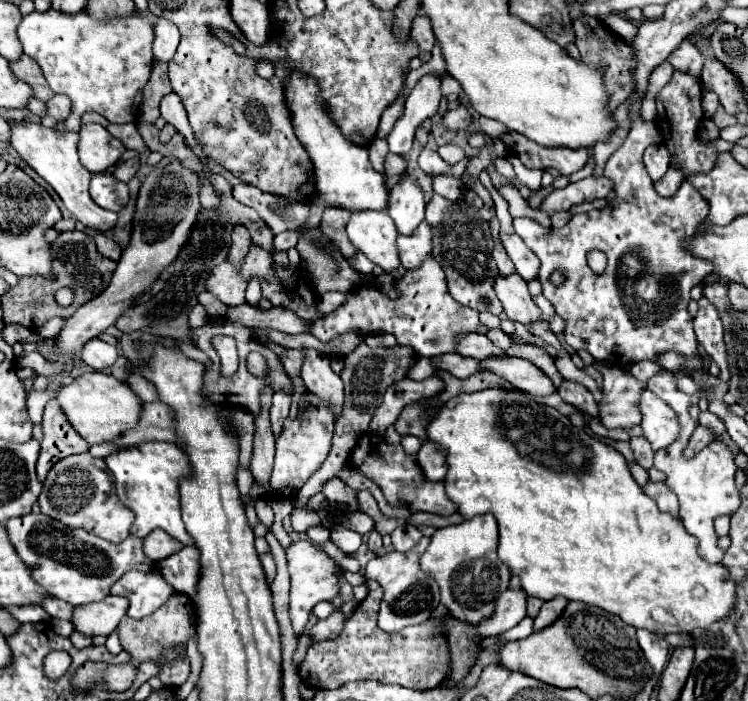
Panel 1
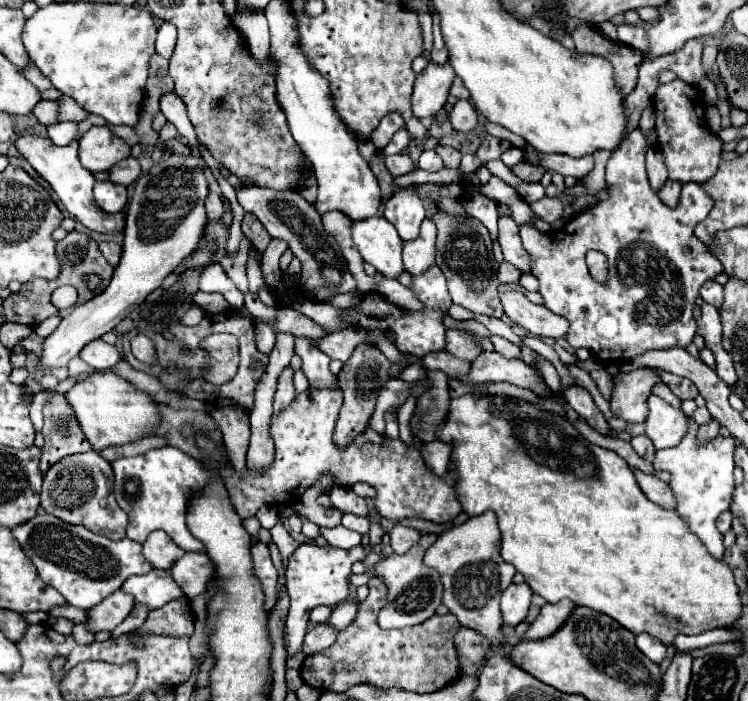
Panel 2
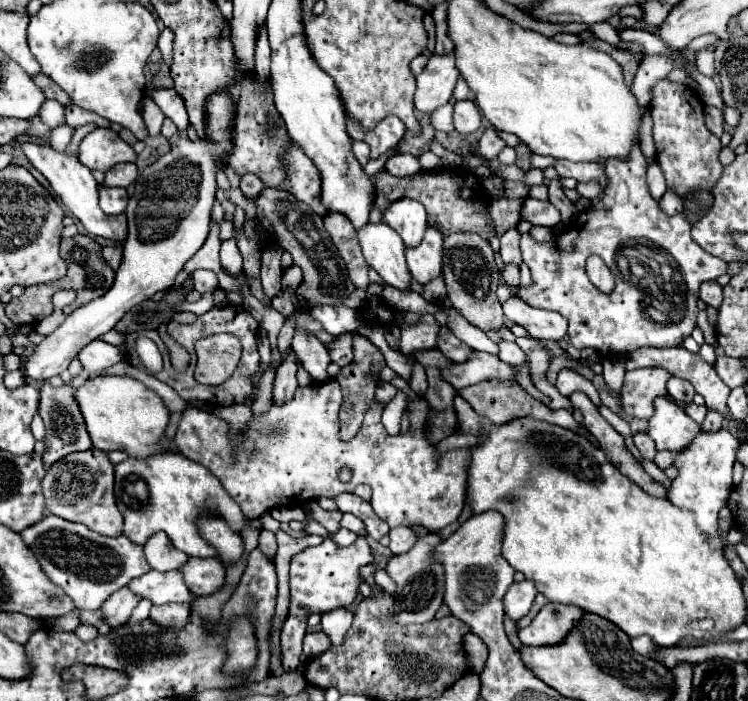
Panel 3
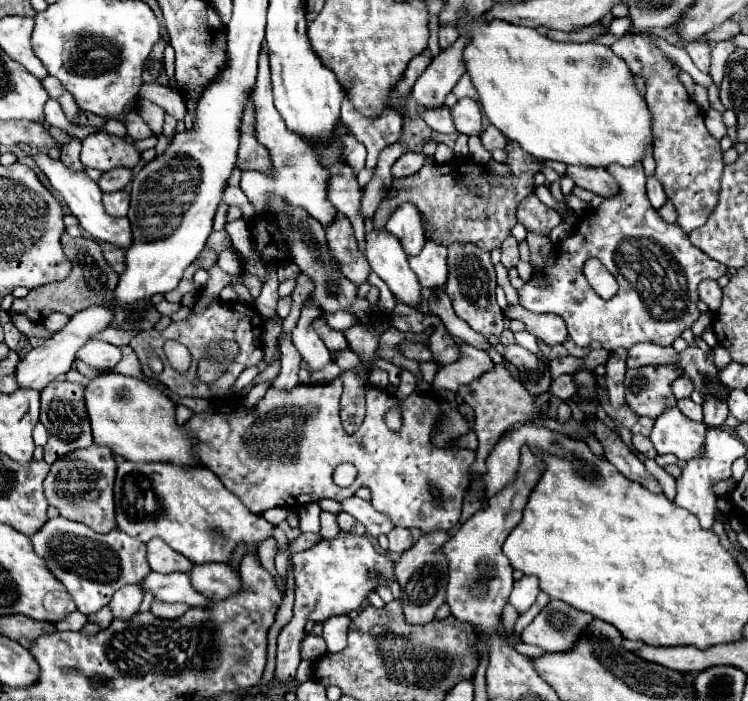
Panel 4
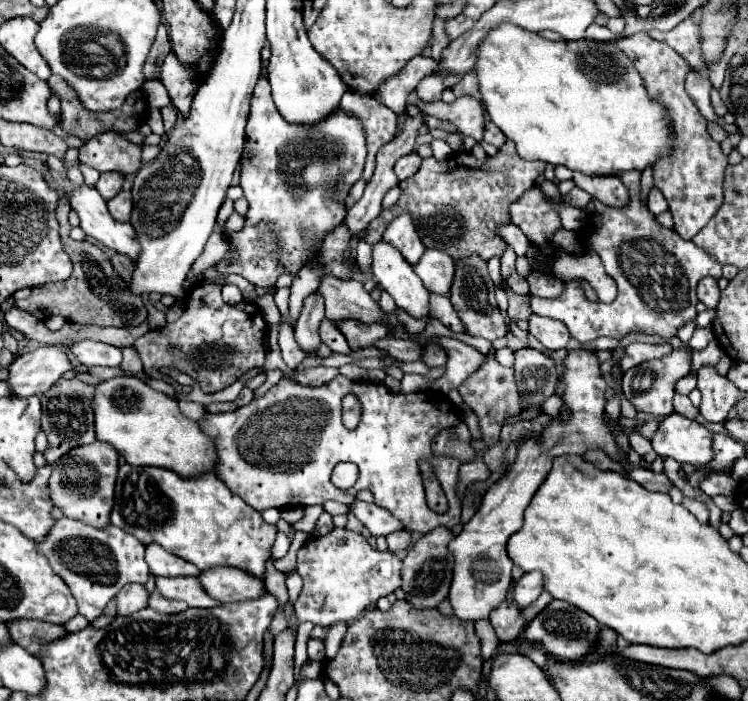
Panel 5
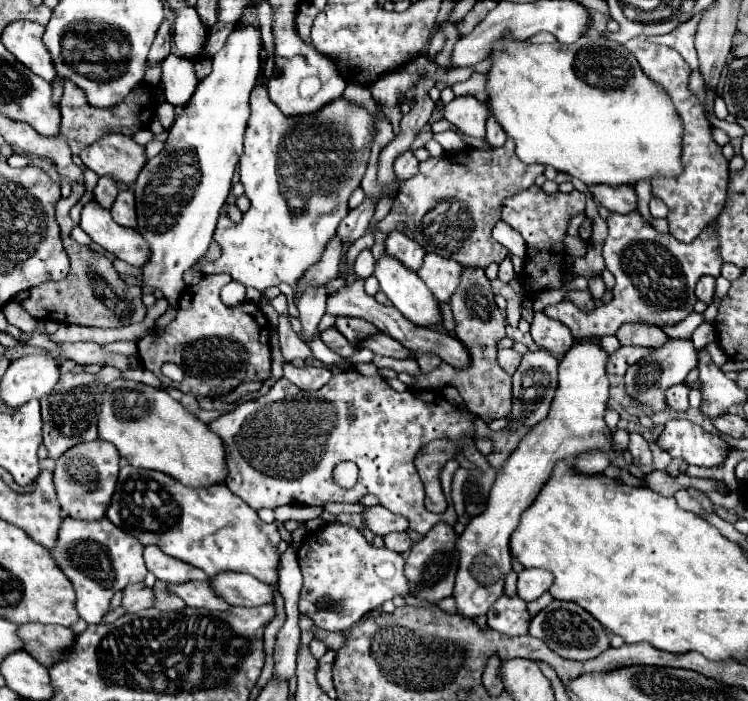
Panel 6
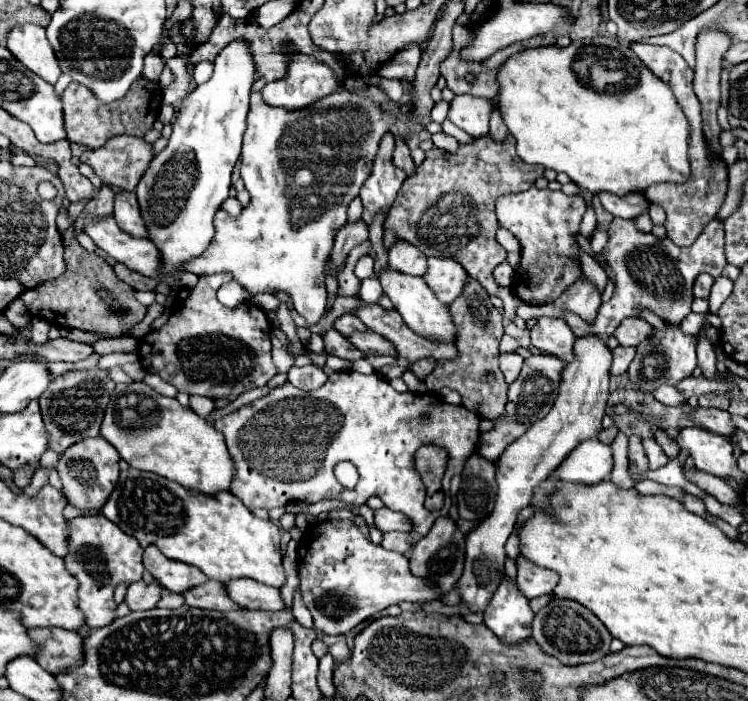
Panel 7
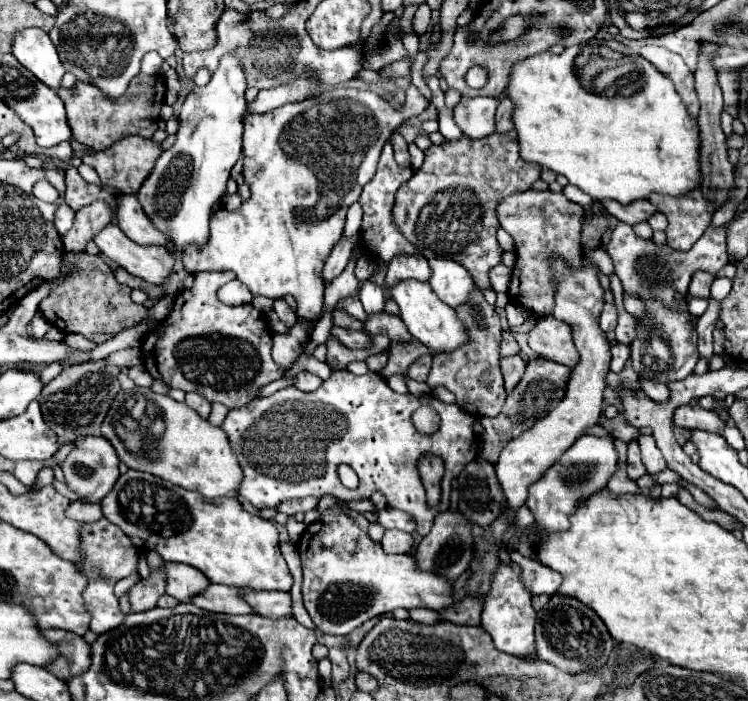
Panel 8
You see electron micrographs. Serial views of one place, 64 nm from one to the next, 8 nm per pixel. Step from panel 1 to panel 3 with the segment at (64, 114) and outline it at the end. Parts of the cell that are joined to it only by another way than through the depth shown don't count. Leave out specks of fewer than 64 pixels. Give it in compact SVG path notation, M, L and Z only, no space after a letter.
M76 104L66 106L66 124L68 126L78 128L78 126L84 126L84 124L90 124L90 122L96 124L96 126L100 126L100 128L108 128L110 126L110 122L106 118L102 118L102 116L98 116L94 112L78 108Z

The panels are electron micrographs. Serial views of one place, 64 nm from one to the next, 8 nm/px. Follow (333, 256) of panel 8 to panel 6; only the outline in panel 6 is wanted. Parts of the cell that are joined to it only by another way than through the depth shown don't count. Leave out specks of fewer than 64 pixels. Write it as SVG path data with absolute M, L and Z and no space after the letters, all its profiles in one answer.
M366 198L364 204L358 206L356 210L350 210L350 214L338 226L336 236L340 238L340 242L344 246L350 246L358 238L362 238L368 230L368 224L370 224L372 216L374 216L374 204L370 202L370 198Z

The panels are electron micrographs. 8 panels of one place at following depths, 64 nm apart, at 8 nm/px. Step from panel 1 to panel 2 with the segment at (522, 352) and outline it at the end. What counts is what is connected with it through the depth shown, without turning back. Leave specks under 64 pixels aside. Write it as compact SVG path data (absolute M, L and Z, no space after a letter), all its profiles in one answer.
M536 356L536 360L538 360L538 366L540 366L540 370L542 370L544 382L550 386L552 392L560 392L560 378L558 378L558 374L556 374L556 368L554 368L548 360L544 360L542 356Z

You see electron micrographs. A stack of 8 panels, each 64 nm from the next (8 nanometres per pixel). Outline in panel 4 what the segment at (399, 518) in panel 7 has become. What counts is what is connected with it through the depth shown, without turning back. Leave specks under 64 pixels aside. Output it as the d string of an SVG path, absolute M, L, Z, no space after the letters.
M358 496L346 498L346 500L342 502L342 508L344 508L344 512L348 512L350 516L354 516L358 522L362 522L374 538L378 538L380 534L388 534L388 532L394 528L392 520L390 520L388 516L380 514L370 502L360 500Z

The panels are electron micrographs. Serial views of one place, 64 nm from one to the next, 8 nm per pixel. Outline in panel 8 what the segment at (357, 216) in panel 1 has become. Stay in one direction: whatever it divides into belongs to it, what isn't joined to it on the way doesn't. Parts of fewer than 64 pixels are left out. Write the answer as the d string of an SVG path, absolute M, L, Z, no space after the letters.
M400 282L398 286L394 286L394 290L390 290L390 296L400 306L402 322L406 324L408 332L420 344L424 344L430 352L434 352L434 354L452 352L452 350L456 350L458 346L462 346L462 344L466 344L470 340L470 336L466 332L466 326L462 324L462 320L458 318L454 308L446 306L444 302L438 302L436 294L432 292L432 288L428 284L422 284L422 282Z

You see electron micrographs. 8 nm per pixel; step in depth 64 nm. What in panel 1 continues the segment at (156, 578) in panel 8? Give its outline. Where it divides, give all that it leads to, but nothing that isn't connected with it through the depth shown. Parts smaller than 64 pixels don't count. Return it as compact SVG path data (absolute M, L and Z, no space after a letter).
M106 596L90 606L74 608L72 624L86 636L108 636L128 612L128 600L122 596Z

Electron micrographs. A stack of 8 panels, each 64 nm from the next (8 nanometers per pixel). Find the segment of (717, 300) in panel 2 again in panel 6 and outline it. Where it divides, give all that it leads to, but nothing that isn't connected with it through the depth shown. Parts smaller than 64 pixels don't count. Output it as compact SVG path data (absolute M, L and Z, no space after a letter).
M702 276L696 284L696 296L698 300L710 304L712 296L714 296L714 278L712 276Z

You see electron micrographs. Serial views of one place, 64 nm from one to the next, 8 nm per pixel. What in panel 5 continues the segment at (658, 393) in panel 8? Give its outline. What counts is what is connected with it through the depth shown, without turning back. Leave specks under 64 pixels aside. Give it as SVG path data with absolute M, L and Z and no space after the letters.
M674 394L674 412L682 414L682 416L688 416L688 418L694 418L698 414L698 408L692 406L690 398L688 396L682 396L682 394Z

